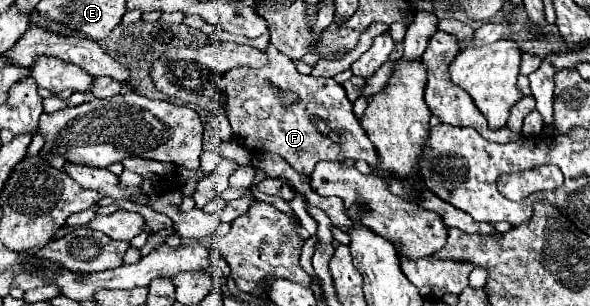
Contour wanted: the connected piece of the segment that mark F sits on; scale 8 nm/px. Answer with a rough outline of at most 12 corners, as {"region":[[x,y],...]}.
{"region":[[268,48],[218,80],[234,140],[310,176],[374,146],[332,78]]}

